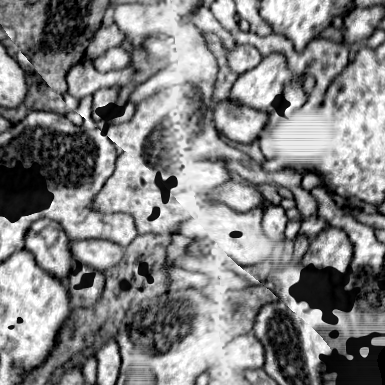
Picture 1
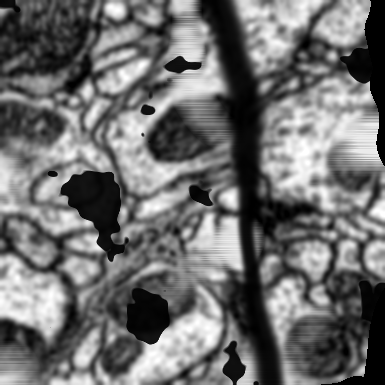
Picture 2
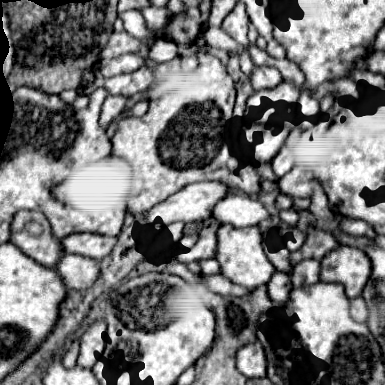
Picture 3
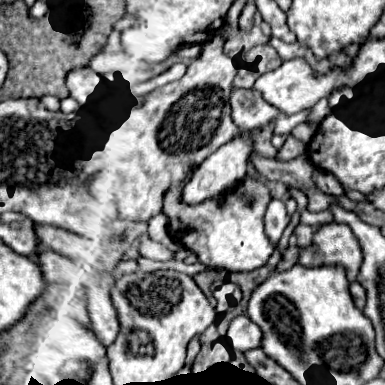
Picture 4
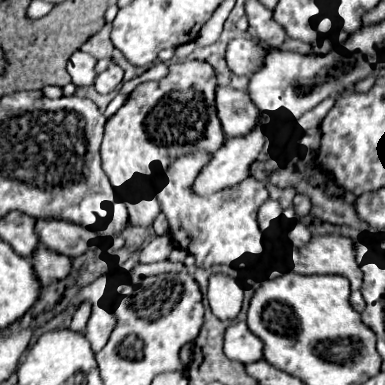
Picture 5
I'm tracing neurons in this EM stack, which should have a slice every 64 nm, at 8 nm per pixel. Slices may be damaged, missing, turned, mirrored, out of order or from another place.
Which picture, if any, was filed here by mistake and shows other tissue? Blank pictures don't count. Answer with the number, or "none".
none

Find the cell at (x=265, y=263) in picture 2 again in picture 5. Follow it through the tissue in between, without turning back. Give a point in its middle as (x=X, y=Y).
(x=300, y=235)

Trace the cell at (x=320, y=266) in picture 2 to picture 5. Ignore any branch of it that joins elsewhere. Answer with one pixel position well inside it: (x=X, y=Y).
(x=333, y=256)

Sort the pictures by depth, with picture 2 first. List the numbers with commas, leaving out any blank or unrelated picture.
2, 3, 1, 4, 5

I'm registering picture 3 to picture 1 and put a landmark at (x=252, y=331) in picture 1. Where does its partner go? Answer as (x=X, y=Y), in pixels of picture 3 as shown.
(x=249, y=336)

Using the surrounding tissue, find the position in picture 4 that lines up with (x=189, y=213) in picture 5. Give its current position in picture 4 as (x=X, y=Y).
(x=187, y=215)

